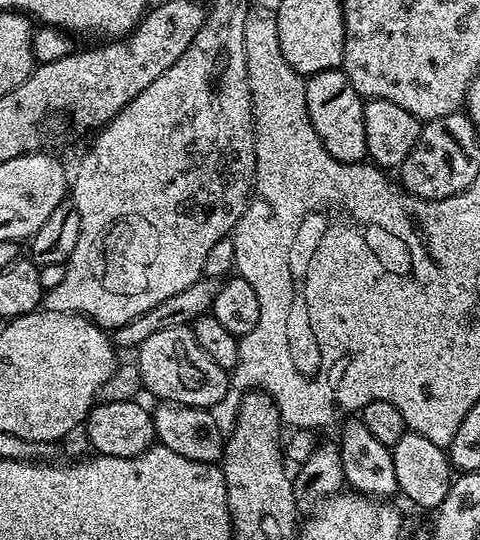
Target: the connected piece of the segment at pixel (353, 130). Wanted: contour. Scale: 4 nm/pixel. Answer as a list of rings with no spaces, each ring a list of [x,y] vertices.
[[[342,69],[325,70],[306,78],[308,116],[324,148],[341,162],[361,162],[367,157],[364,132],[364,99],[352,88],[352,80]]]

